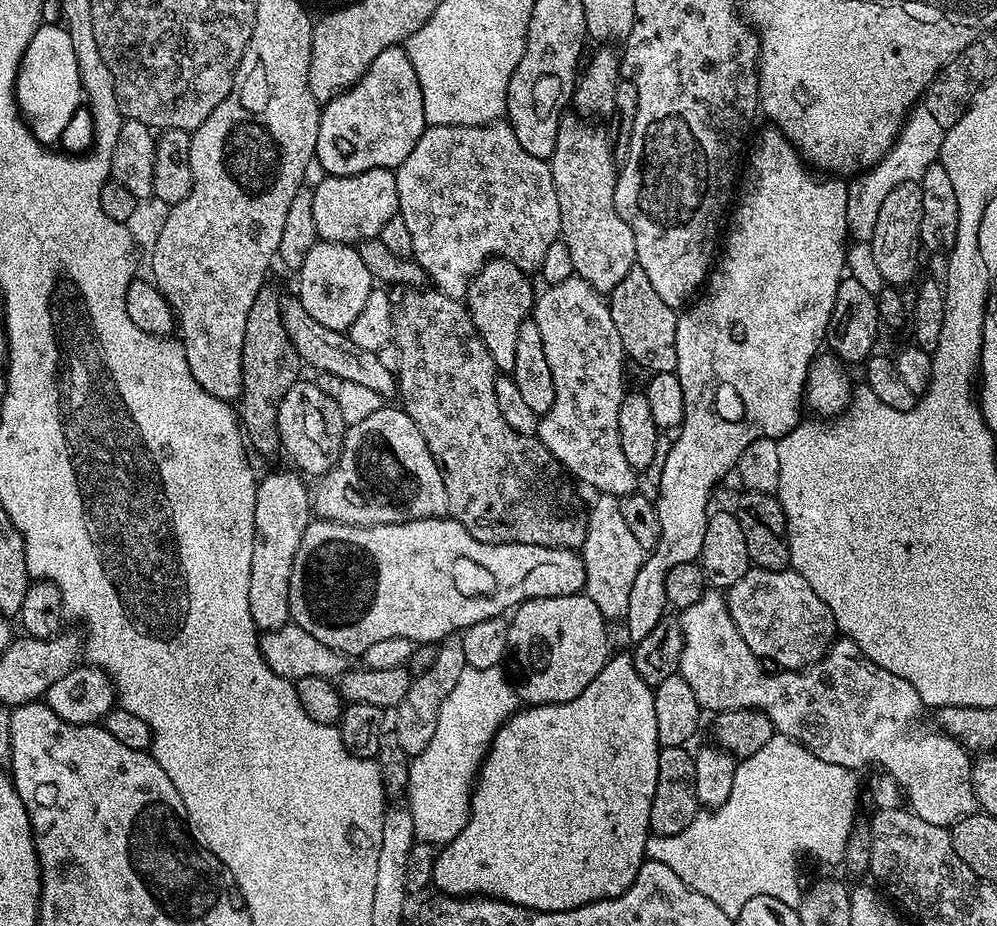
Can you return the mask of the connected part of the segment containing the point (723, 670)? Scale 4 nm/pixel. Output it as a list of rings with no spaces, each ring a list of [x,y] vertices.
[[[705,591],[694,606],[679,613],[678,619],[684,639],[679,675],[690,682],[690,690],[694,690],[694,698],[698,698],[701,709],[708,711],[709,708],[709,713],[715,714],[755,708],[770,718],[779,735],[797,740],[803,748],[809,748],[815,756],[822,758],[822,762],[853,770],[861,770],[867,764],[881,764],[884,767],[881,769],[896,779],[907,807],[922,818],[922,822],[951,829],[960,820],[977,815],[978,805],[972,785],[974,760],[969,749],[953,740],[947,732],[927,728],[920,717],[922,705],[914,686],[910,686],[906,678],[898,678],[898,674],[890,674],[890,670],[866,658],[853,640],[837,639],[826,656],[803,670],[776,670],[771,676],[760,657],[746,646],[746,638],[738,634],[728,601],[719,591]]]

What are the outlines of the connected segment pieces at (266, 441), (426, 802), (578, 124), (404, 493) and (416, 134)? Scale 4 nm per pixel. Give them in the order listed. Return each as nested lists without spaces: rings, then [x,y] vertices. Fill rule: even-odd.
[[[271,286],[258,290],[254,306],[250,306],[250,318],[246,318],[246,338],[242,342],[242,390],[238,401],[238,419],[251,451],[261,452],[264,456],[272,456],[281,451],[279,403],[302,376],[301,358],[286,334],[286,326],[282,326],[281,299],[281,293],[276,293]]]
[[[464,667],[454,690],[446,694],[442,710],[438,710],[438,726],[426,750],[411,757],[408,765],[406,807],[413,816],[419,843],[440,846],[458,838],[472,811],[472,790],[480,765],[498,730],[517,708],[516,689],[503,667]]]
[[[579,114],[568,115],[561,115],[554,155],[550,161],[554,186],[558,194],[560,234],[570,250],[573,273],[590,286],[594,286],[596,292],[611,294],[614,286],[618,286],[618,282],[622,282],[622,278],[626,278],[626,274],[636,264],[634,234],[614,206],[618,164],[617,161],[616,164],[612,161],[612,144],[608,141],[607,134],[596,125],[599,123]]]
[[[381,406],[374,414],[370,414],[370,418],[347,429],[336,465],[319,477],[317,484],[320,485],[314,488],[314,512],[319,519],[373,528],[376,524],[401,524],[449,515],[444,473],[426,446],[426,438],[422,438],[418,426],[414,426],[403,407],[395,407]]]
[[[400,46],[387,48],[353,88],[323,105],[314,160],[330,176],[353,176],[375,168],[395,170],[414,150],[425,127],[424,99],[411,55]]]

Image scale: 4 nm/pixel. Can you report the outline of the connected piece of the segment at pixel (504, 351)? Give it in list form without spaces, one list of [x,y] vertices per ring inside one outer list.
[[[493,258],[480,267],[478,274],[472,279],[468,287],[466,307],[470,318],[482,338],[486,350],[490,350],[490,358],[494,358],[497,369],[504,374],[511,374],[514,370],[518,326],[522,326],[522,322],[529,319],[534,312],[534,291],[532,292],[532,284],[528,280],[531,280],[529,273],[522,271],[518,266],[514,266],[514,262]]]

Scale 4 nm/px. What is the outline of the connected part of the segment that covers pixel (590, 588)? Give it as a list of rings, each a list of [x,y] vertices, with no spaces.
[[[601,493],[590,506],[587,519],[587,534],[580,549],[586,566],[587,582],[584,594],[599,608],[606,620],[623,619],[635,575],[641,568],[644,550],[635,541],[634,534],[622,519],[619,497]]]

